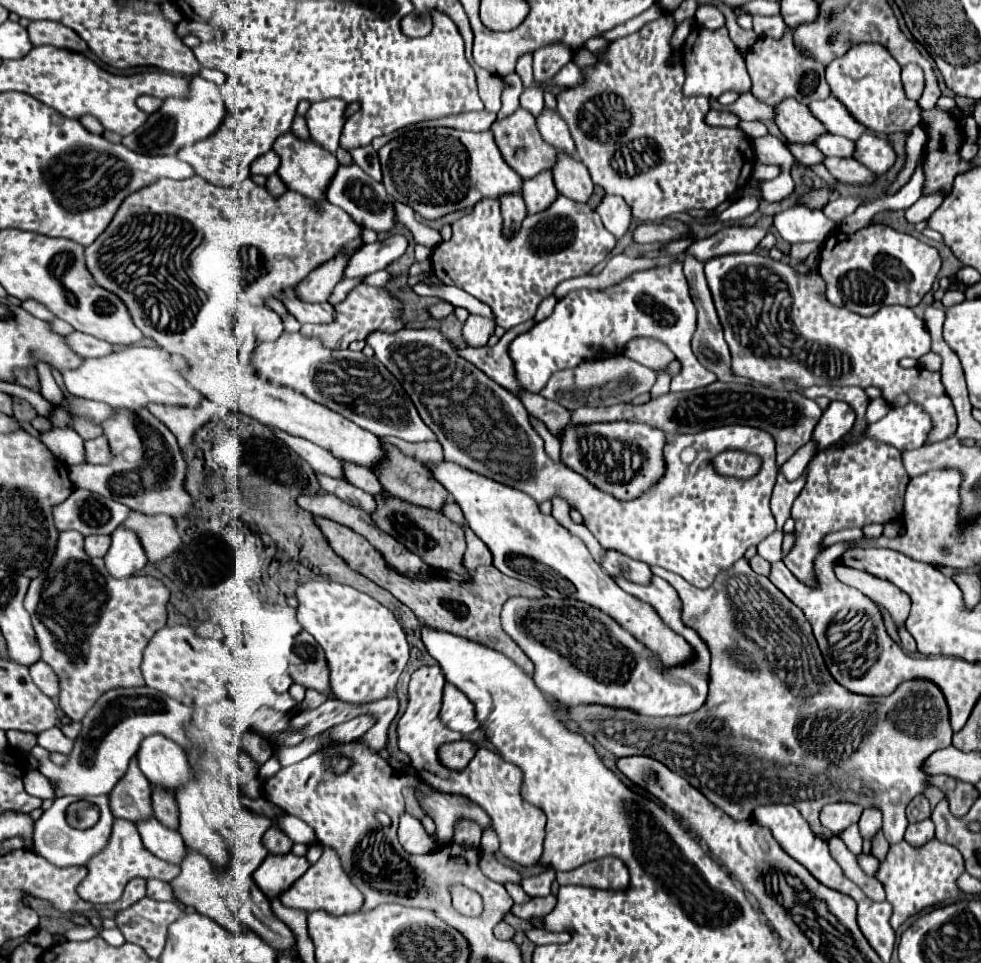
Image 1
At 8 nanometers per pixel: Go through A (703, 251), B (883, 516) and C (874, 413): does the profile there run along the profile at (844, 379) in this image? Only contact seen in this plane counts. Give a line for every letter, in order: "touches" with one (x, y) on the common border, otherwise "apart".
A: touches (728, 253)
B: touches (835, 385)
C: touches (886, 402)

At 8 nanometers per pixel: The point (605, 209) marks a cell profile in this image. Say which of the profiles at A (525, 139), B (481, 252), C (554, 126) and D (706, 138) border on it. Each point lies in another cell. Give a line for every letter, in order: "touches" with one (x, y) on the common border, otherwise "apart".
A: apart
B: touches (604, 225)
C: apart
D: touches (626, 200)

